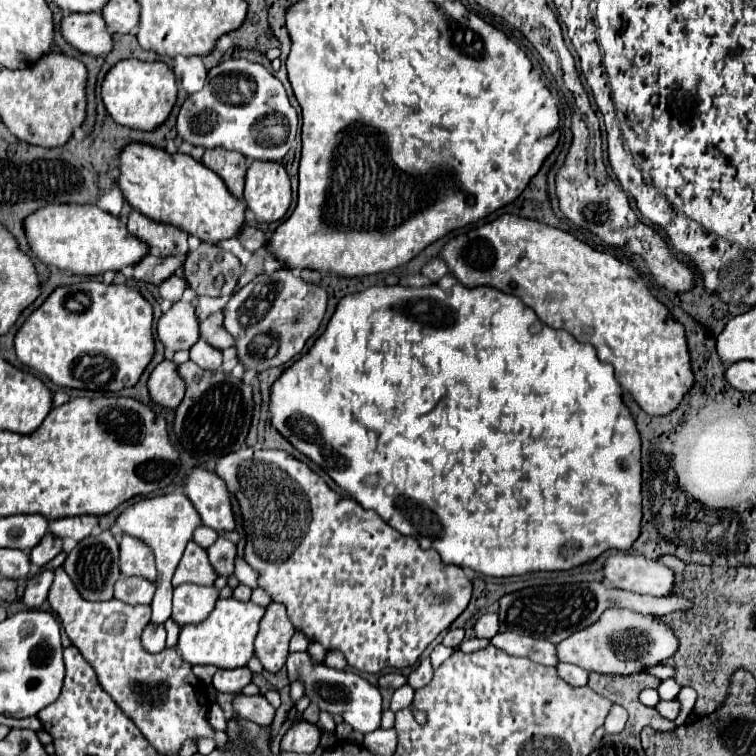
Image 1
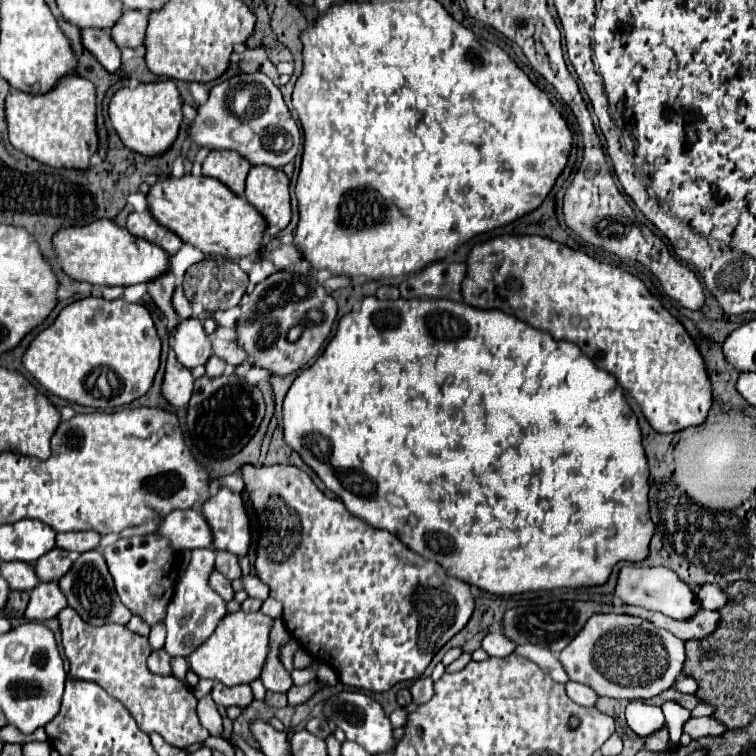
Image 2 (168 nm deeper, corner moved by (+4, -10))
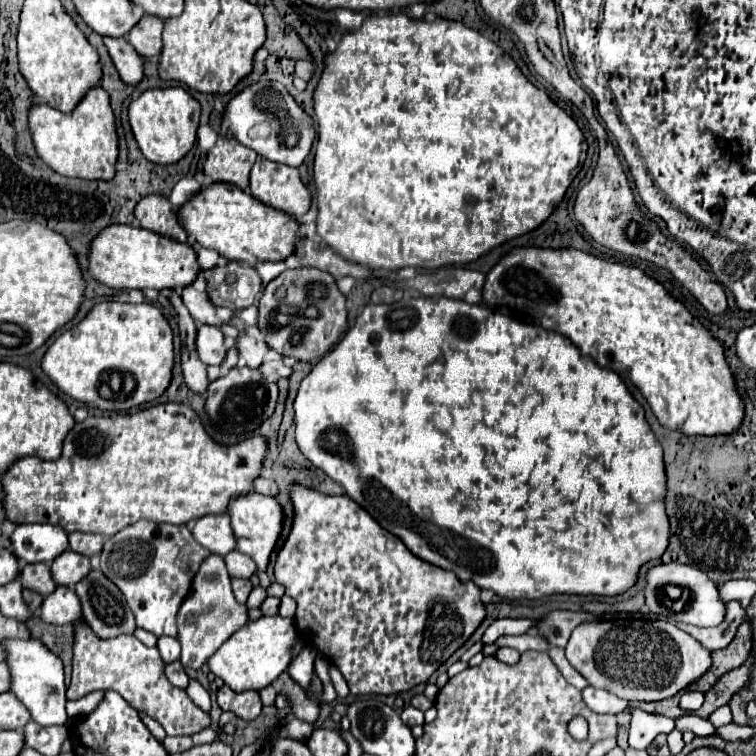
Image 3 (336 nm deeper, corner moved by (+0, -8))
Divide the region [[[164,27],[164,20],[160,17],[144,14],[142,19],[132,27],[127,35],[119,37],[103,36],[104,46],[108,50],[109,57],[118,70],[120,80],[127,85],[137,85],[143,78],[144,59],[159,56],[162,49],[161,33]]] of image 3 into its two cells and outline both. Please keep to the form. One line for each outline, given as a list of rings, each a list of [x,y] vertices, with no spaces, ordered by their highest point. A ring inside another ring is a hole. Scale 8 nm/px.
[[[144,14],[135,27],[132,27],[125,35],[125,39],[143,59],[158,57],[162,49],[161,33],[163,27],[164,20],[160,17]]]
[[[103,36],[104,46],[108,50],[109,57],[118,70],[120,80],[127,85],[137,85],[143,78],[144,59],[132,48],[125,36]]]

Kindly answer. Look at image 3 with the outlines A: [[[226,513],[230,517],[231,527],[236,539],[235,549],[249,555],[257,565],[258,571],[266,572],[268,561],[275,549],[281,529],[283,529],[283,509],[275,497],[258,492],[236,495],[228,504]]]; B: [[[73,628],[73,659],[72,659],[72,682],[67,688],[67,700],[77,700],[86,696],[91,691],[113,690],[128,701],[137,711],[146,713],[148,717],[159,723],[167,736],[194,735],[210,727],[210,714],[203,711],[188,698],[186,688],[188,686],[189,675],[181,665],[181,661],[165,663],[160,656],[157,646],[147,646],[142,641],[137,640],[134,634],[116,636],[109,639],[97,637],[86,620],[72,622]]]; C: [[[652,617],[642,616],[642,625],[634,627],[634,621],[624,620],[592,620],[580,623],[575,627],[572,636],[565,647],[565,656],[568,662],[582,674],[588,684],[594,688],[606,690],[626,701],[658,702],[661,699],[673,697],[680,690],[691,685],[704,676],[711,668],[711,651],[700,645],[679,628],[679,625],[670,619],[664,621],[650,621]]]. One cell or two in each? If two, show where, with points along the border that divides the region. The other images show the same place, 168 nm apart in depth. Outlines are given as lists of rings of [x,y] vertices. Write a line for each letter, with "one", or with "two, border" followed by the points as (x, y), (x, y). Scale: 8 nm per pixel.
A: one
B: two, border (164, 661), (163, 673), (165, 677), (172, 684), (184, 689)
C: one

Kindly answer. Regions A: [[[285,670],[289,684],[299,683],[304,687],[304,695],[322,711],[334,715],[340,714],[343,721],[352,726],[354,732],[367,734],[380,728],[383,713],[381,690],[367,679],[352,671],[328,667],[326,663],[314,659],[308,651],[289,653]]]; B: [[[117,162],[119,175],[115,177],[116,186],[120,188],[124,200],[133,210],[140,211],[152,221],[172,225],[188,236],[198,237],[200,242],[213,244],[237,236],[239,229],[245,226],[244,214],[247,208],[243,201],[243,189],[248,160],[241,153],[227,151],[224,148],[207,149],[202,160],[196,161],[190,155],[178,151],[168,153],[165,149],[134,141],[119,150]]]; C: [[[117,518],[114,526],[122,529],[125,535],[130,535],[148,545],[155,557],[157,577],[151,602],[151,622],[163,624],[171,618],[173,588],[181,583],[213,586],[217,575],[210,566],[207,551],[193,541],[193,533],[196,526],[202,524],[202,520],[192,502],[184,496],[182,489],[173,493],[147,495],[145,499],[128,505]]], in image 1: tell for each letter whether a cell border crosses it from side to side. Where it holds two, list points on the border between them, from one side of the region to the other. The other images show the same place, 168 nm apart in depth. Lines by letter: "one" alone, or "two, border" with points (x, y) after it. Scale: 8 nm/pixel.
A: one
B: two, border (200, 162), (221, 179), (226, 189), (232, 195), (242, 200)
C: two, border (192, 540), (185, 545), (173, 572), (171, 579), (173, 587)

